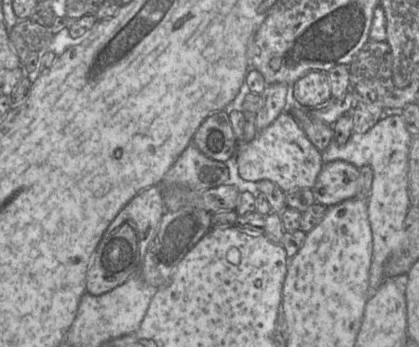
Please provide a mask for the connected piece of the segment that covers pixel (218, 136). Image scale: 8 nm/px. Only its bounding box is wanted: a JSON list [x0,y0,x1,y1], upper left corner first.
[192,110,237,162]

